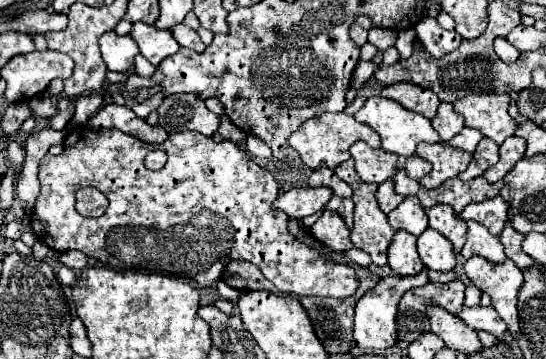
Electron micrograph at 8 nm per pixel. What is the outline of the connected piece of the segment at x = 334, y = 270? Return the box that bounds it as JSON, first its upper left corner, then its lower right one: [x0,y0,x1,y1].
[32,127,358,297]

